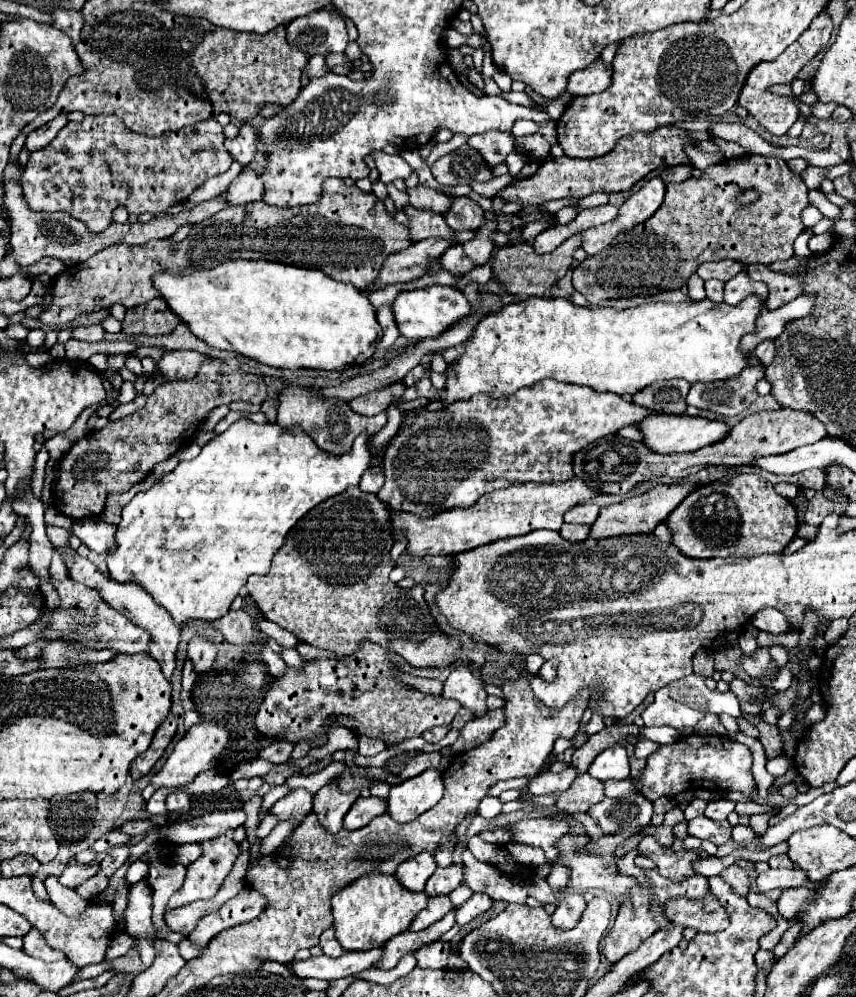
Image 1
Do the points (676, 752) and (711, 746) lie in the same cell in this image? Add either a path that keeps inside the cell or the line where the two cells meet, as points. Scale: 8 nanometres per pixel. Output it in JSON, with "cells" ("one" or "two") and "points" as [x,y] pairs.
{"cells":"one","points":[[700,764],[714,754]]}

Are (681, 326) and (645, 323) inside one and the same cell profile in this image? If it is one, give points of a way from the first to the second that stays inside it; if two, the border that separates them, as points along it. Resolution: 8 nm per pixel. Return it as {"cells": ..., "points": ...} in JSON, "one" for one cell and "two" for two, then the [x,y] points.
{"cells":"one","points":[[664,338]]}

